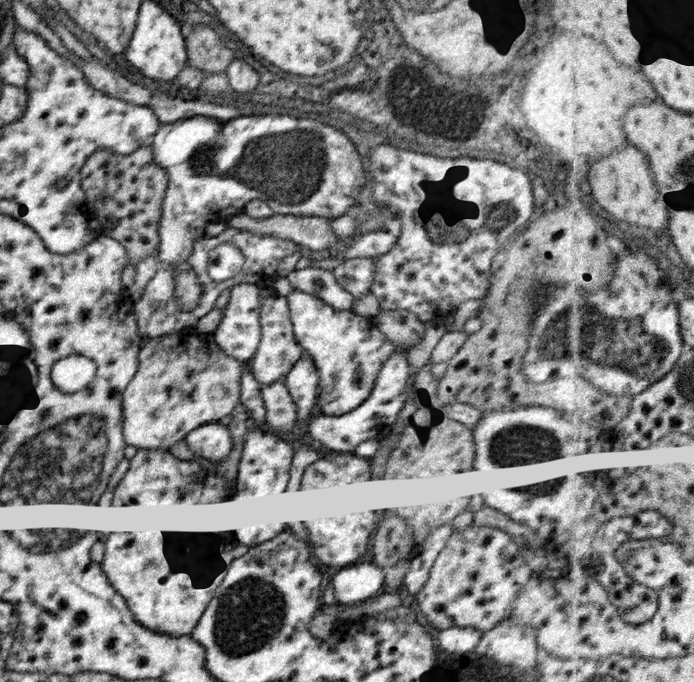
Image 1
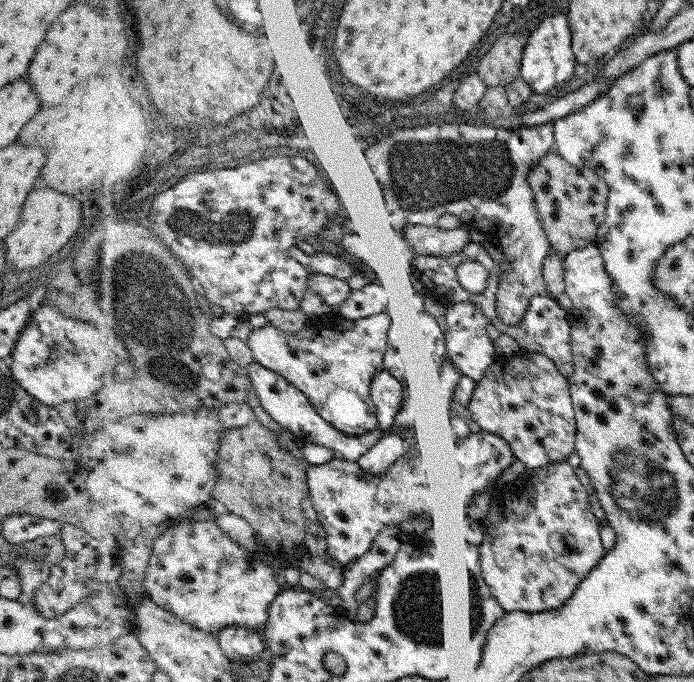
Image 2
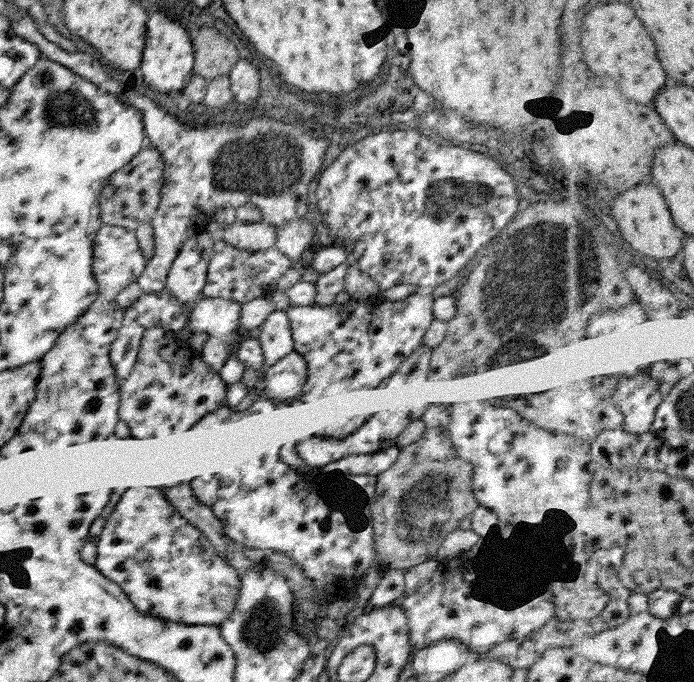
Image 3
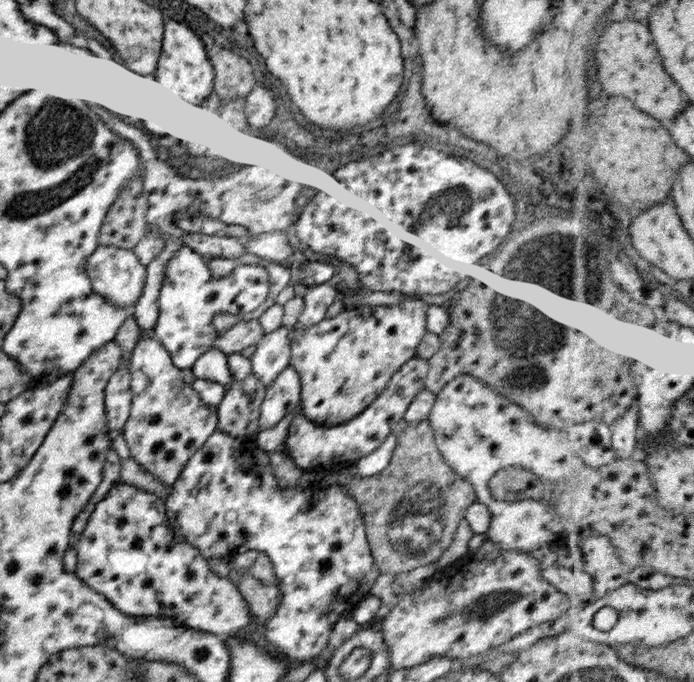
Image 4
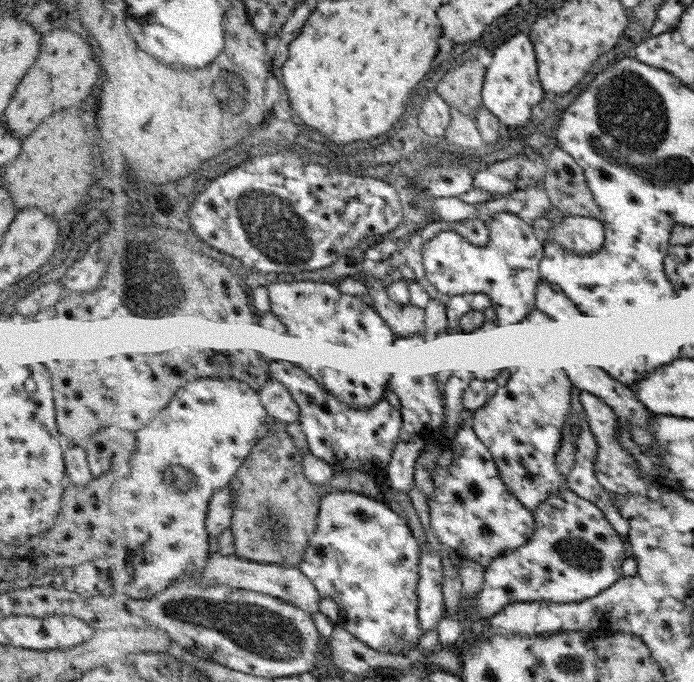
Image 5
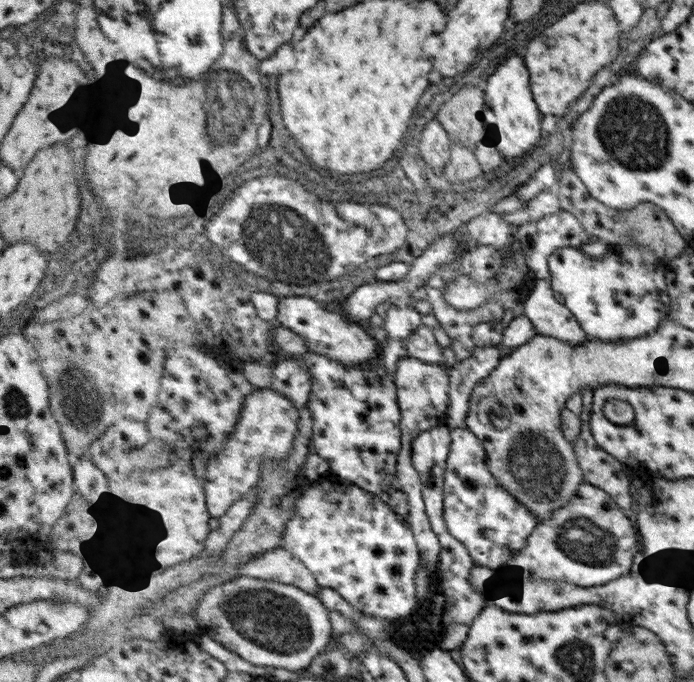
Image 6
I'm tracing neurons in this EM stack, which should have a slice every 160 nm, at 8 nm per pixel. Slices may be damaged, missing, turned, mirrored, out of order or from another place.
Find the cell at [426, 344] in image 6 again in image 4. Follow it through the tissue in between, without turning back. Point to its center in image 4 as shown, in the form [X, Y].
[319, 297]

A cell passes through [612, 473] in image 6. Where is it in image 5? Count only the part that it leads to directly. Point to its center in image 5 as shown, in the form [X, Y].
[583, 481]

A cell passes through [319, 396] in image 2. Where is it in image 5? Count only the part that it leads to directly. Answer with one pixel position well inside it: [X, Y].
[350, 342]

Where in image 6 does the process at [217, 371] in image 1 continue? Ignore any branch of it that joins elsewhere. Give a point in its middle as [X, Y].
[533, 459]

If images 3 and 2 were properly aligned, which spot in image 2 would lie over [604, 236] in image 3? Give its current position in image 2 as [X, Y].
[75, 256]

